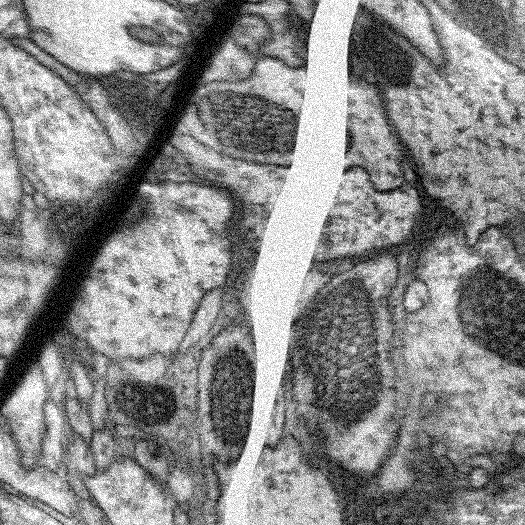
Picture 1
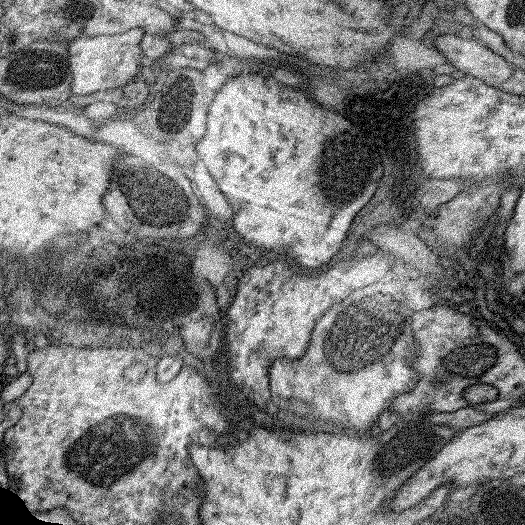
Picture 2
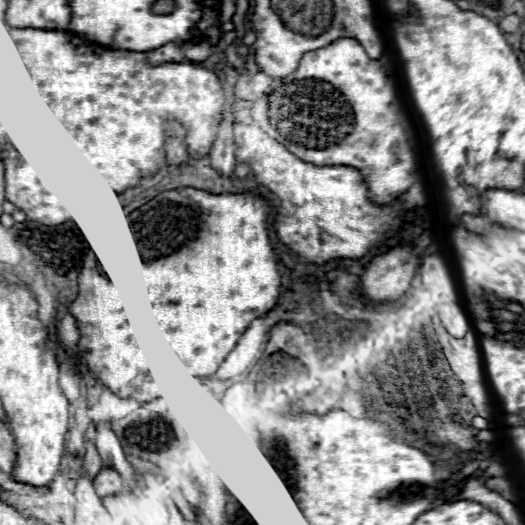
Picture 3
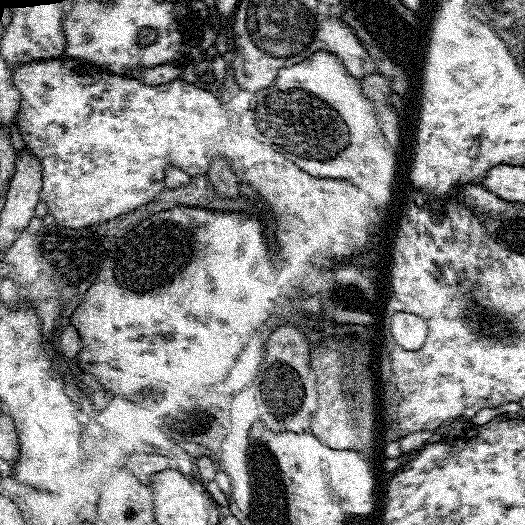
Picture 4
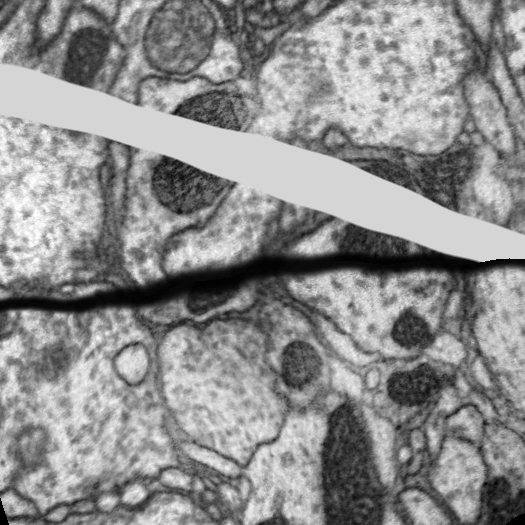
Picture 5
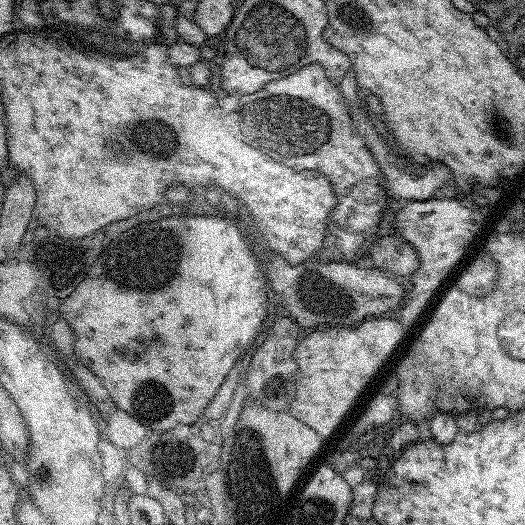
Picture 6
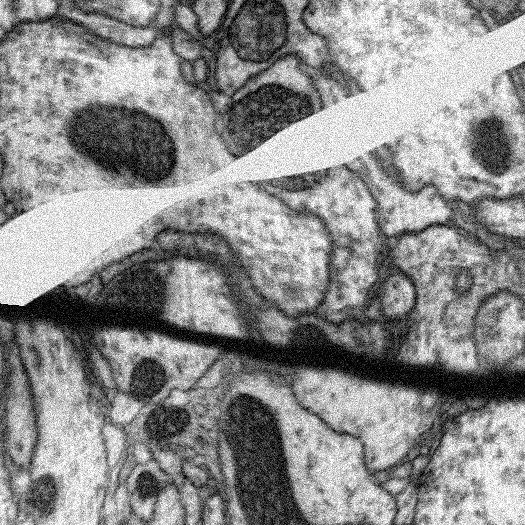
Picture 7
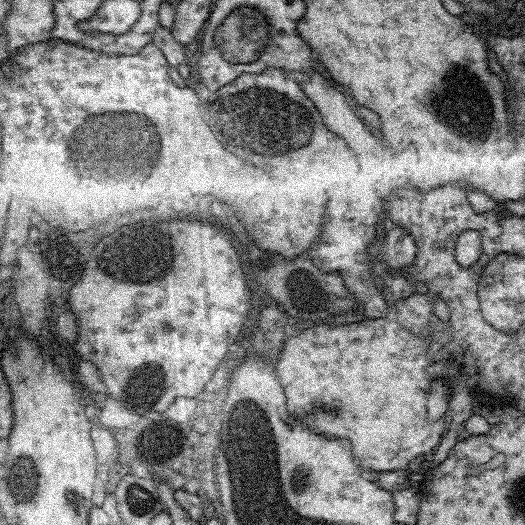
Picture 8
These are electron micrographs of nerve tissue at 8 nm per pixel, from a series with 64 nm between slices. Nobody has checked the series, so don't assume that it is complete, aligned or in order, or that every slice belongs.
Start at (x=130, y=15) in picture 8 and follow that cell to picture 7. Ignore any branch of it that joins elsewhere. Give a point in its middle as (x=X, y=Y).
(x=131, y=6)

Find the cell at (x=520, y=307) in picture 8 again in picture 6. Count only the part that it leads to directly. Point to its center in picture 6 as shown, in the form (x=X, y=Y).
(x=476, y=274)

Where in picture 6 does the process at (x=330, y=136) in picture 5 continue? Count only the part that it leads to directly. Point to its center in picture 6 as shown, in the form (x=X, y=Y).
(x=179, y=196)

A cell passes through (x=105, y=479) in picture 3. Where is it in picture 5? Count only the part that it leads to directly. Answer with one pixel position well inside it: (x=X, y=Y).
(x=466, y=424)

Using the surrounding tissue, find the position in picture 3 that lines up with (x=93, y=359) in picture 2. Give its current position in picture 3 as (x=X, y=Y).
(x=462, y=368)

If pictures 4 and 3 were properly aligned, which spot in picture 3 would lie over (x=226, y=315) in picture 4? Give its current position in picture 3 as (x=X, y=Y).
(x=228, y=285)

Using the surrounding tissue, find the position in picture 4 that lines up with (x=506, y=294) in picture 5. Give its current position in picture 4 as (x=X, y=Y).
(x=25, y=389)

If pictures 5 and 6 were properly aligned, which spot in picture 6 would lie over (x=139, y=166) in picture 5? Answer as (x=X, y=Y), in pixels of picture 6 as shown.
(x=338, y=105)

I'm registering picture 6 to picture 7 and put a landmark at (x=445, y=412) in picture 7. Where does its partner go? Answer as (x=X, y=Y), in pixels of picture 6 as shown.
(x=406, y=427)

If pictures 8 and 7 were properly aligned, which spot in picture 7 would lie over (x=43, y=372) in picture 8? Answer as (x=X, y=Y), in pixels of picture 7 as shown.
(x=59, y=366)

